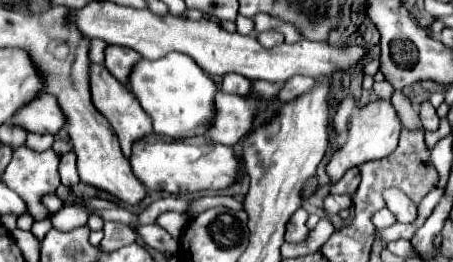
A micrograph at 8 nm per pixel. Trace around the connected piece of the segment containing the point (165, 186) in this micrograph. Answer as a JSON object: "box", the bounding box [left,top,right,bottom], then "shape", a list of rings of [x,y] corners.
{"box":[130,134,240,196],"shape":[[[148,134],[132,148],[130,164],[134,174],[148,190],[164,190],[170,194],[190,196],[204,190],[224,190],[240,176],[240,162],[230,146],[212,142],[210,138],[162,138],[160,134]]]}

